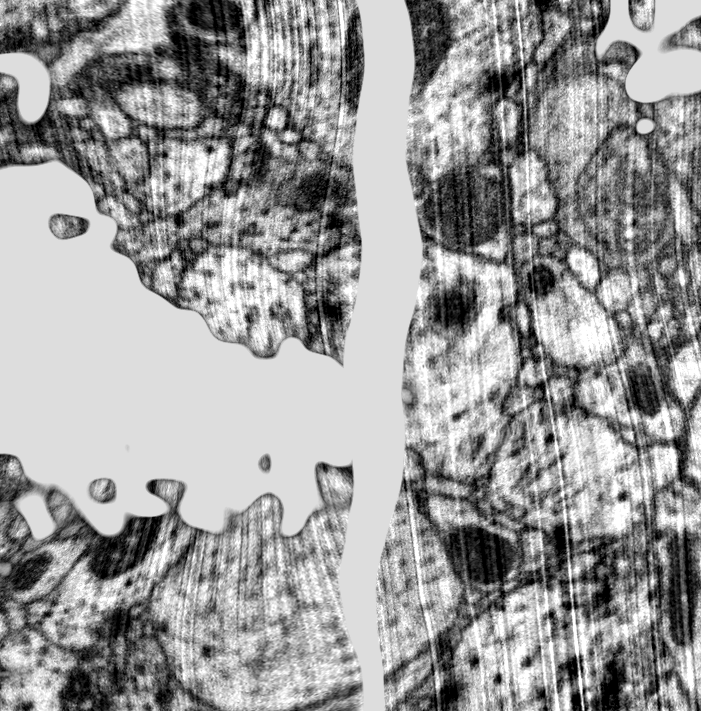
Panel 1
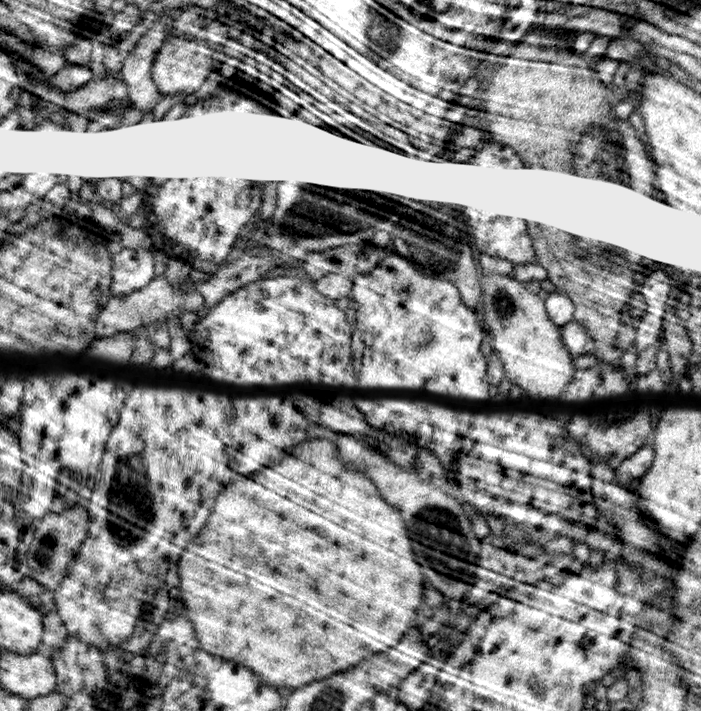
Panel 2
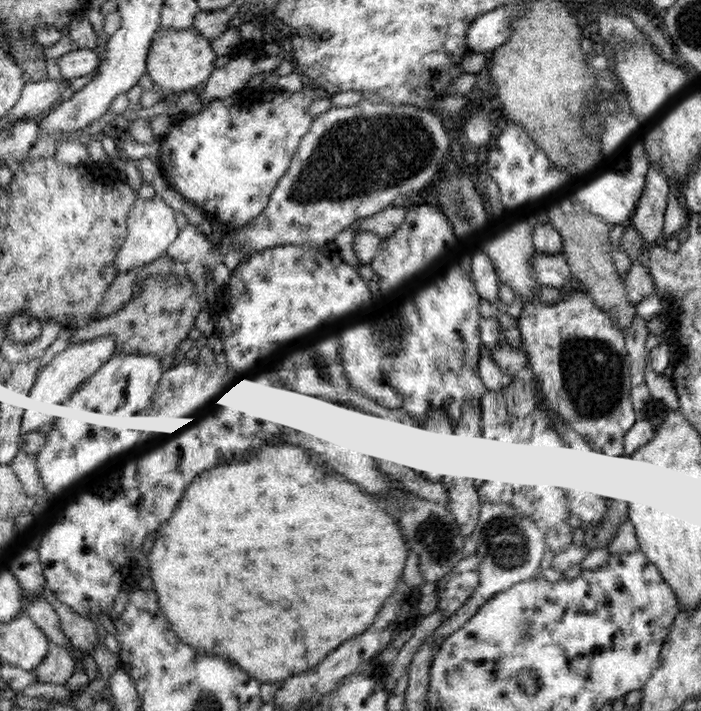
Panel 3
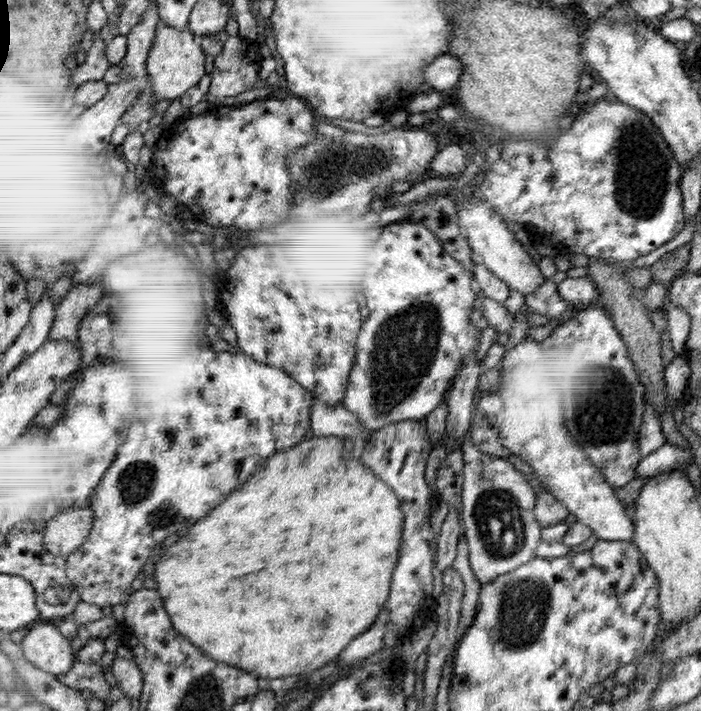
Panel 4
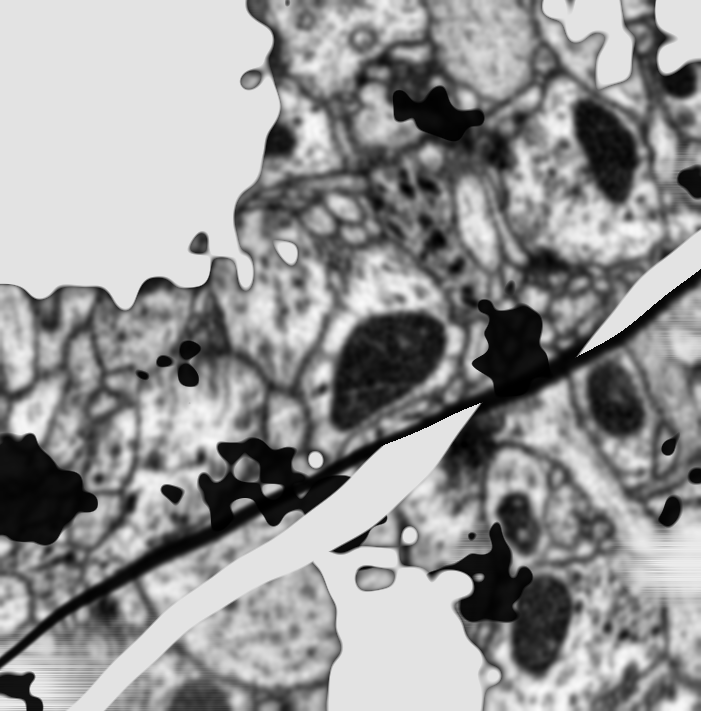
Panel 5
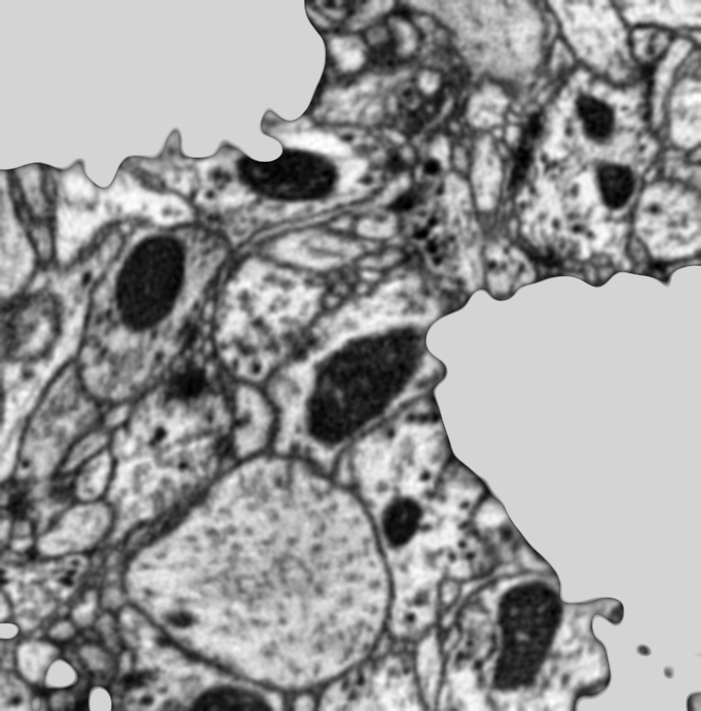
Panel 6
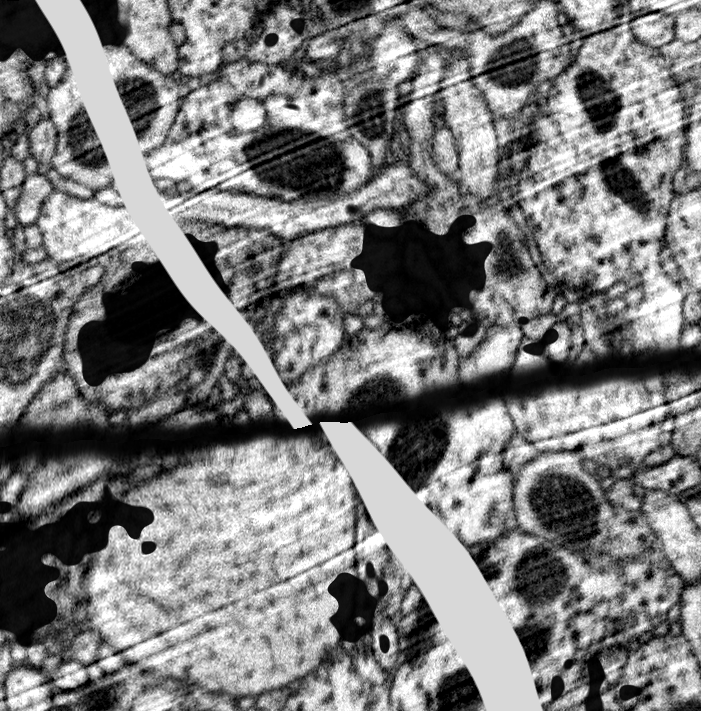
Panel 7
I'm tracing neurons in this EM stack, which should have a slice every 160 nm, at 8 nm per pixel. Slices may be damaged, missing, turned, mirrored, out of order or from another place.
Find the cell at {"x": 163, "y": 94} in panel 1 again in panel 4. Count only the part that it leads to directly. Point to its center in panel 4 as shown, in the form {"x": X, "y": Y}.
{"x": 175, "y": 63}

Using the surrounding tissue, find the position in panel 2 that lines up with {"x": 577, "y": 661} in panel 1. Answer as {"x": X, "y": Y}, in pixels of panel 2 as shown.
{"x": 540, "y": 683}

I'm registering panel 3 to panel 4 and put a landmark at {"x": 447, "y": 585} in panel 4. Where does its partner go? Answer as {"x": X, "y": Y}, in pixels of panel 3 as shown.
{"x": 441, "y": 593}

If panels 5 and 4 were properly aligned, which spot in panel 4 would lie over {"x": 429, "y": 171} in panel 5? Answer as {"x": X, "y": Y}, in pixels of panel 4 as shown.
{"x": 435, "y": 177}

